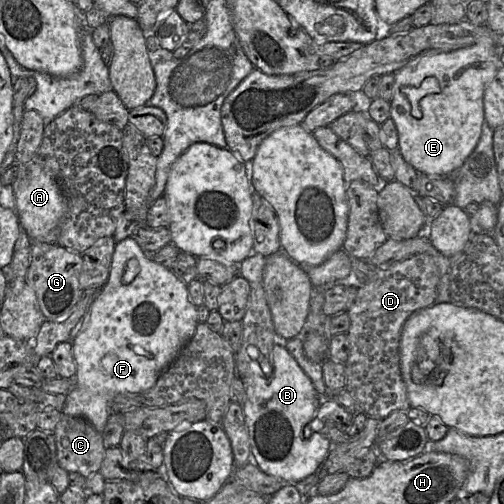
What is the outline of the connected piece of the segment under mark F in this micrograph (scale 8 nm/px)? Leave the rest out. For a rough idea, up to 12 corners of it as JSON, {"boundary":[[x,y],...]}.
{"boundary":[[133,237],[73,339],[63,414],[102,433],[194,336],[188,285]]}

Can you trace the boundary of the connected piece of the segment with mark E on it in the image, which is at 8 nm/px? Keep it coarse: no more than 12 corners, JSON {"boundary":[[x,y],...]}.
{"boundary":[[493,37],[394,73],[397,149],[447,176],[473,152]]}

